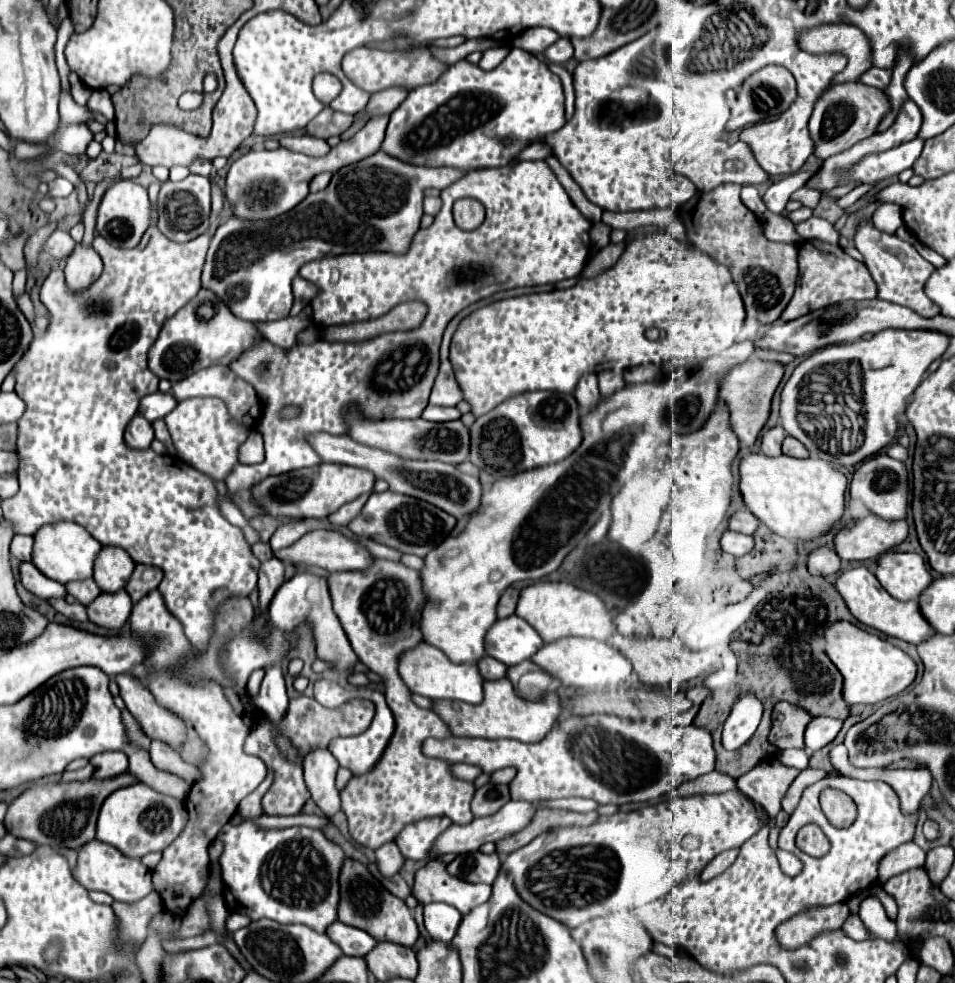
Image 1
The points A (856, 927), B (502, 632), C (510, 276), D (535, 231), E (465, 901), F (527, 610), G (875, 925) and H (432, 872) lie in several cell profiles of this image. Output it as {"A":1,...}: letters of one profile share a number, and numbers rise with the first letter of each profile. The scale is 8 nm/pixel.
{"A":1,"B":2,"C":3,"D":3,"E":4,"F":5,"G":6,"H":4}

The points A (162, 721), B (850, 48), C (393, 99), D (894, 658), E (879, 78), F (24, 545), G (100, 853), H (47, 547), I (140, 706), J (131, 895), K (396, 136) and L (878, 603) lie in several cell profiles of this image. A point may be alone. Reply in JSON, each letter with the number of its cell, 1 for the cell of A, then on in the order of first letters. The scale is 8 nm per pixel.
{"A":1,"B":2,"C":3,"D":4,"E":5,"F":6,"G":7,"H":8,"I":1,"J":7,"K":9,"L":10}

